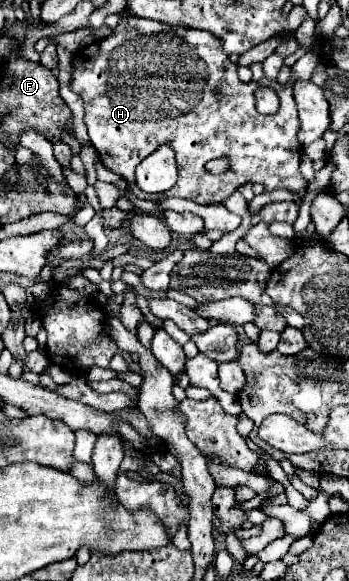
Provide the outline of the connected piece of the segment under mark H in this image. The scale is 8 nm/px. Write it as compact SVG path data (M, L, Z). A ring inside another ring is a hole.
M136 16L128 18L130 22L120 22L108 38L94 40L90 46L80 48L72 60L72 80L70 90L84 100L84 122L90 134L90 142L98 152L100 162L114 174L122 176L130 190L138 198L160 200L164 198L186 198L198 204L220 204L228 198L236 188L246 182L264 184L266 192L276 188L286 188L304 194L308 182L300 174L300 158L302 144L296 134L300 130L300 118L294 104L294 84L298 80L310 80L314 68L320 62L320 56L314 50L308 50L294 66L292 78L286 84L278 80L262 78L264 86L270 86L280 96L280 110L276 116L262 116L254 106L254 92L260 88L258 82L240 82L238 66L228 60L222 50L222 42L204 30L166 26L154 20L142 20ZM168 144L176 154L178 164L178 182L160 194L146 194L134 182L136 166L150 156L158 146ZM212 158L228 158L228 170L224 174L210 174L204 164Z

